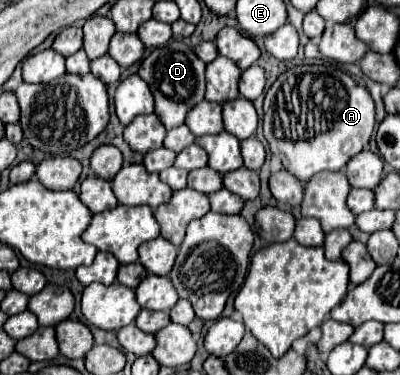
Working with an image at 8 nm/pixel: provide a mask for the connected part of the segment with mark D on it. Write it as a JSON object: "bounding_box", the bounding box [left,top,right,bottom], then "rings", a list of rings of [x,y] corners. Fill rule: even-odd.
{"bounding_box":[139,39,205,129],"rings":[[[171,39],[167,45],[153,49],[141,63],[139,75],[151,87],[151,93],[155,97],[155,115],[163,121],[165,129],[183,125],[193,105],[205,99],[205,63],[183,39]]]}

